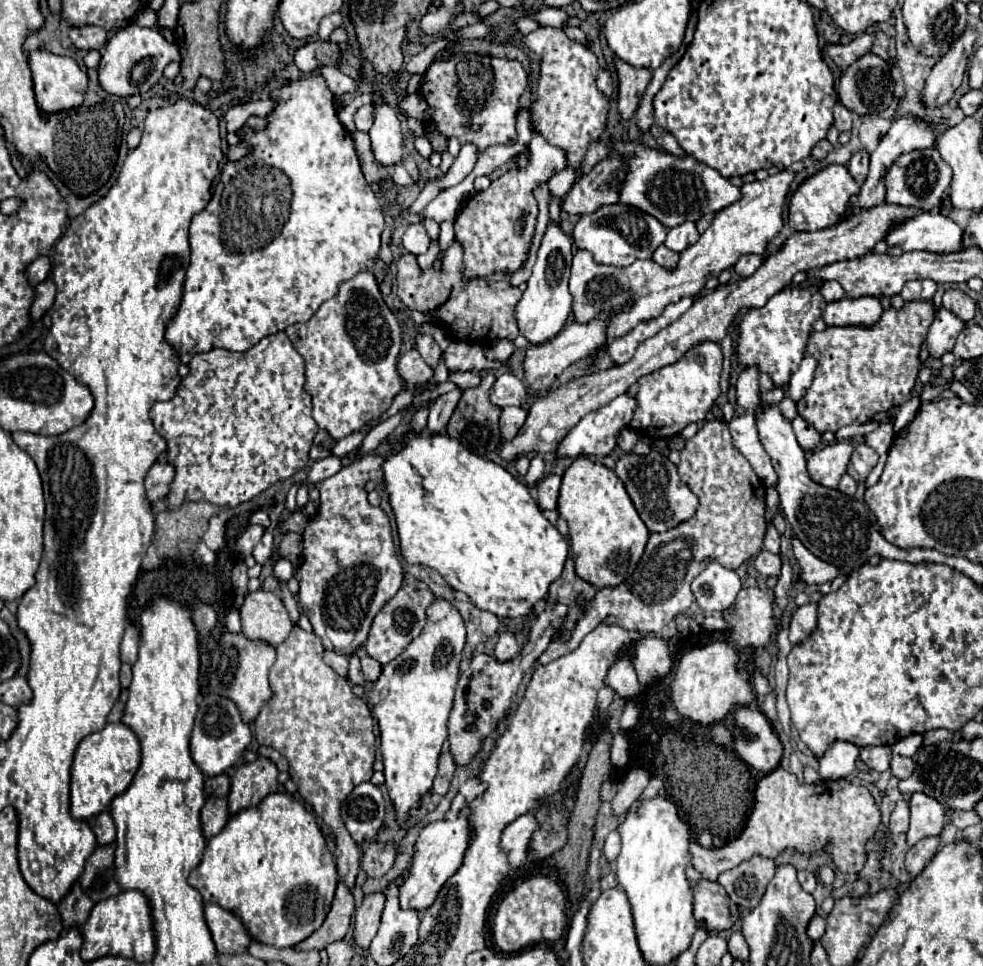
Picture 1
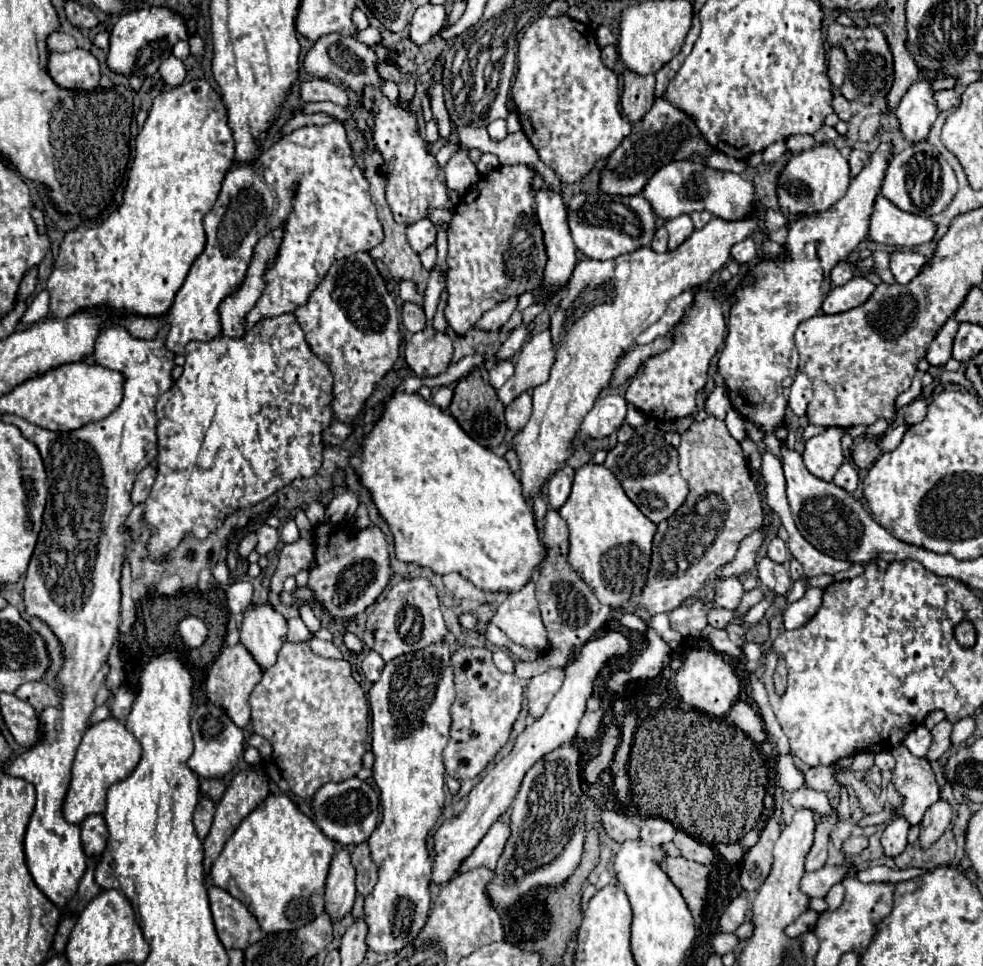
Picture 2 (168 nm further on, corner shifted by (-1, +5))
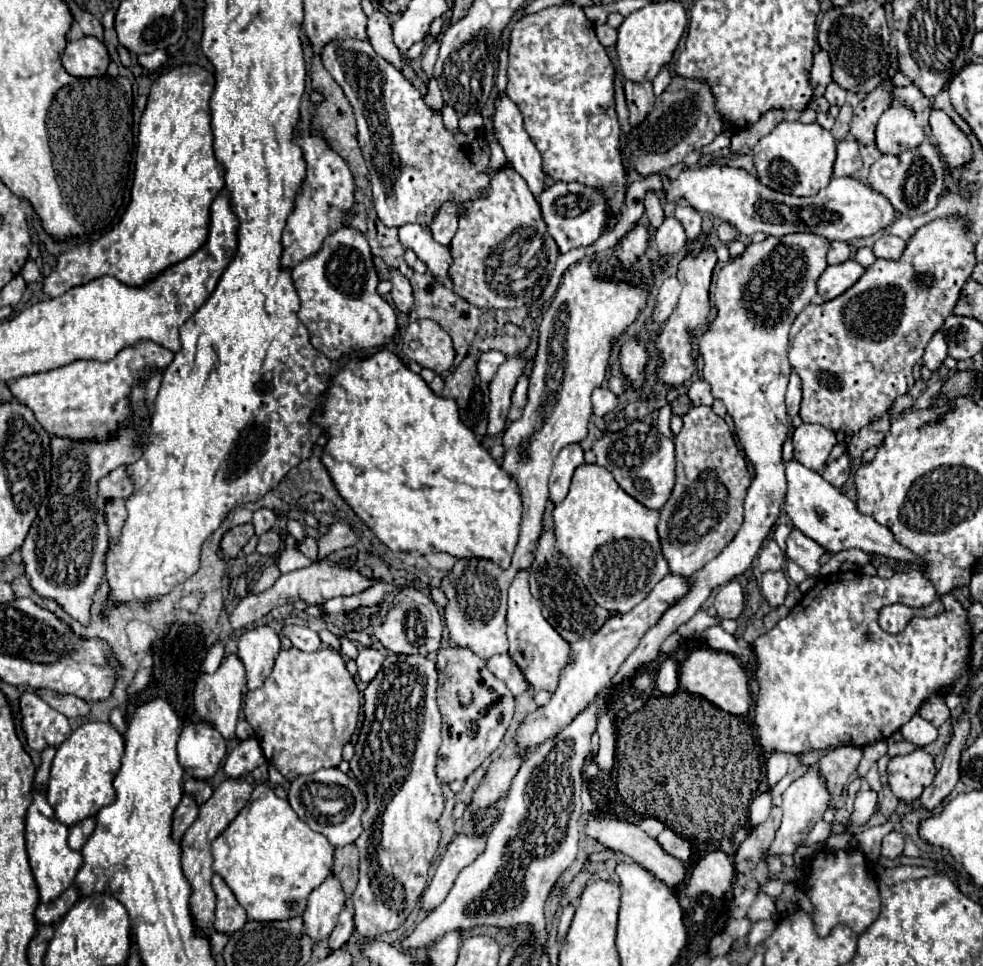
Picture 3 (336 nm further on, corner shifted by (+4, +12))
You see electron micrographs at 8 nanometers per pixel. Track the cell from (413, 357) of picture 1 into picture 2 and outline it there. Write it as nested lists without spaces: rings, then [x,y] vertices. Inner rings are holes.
[[[431,324],[425,332],[413,334],[405,346],[405,360],[419,378],[443,374],[451,364],[451,358],[453,358],[451,338],[435,332]]]

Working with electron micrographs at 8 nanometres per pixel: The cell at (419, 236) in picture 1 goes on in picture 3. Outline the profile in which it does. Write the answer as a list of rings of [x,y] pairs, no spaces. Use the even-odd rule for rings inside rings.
[[[402,225],[400,227],[400,243],[402,243],[404,249],[412,249],[418,255],[418,259],[422,263],[426,263],[428,273],[432,273],[436,279],[450,279],[448,269],[452,265],[452,253],[448,251],[446,245],[440,245],[440,243],[434,241],[434,237],[432,237],[428,227],[422,227],[422,225]]]

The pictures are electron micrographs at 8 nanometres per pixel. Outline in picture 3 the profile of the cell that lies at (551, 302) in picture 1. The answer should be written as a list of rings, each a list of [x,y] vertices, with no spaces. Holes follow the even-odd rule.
[[[508,95],[494,99],[492,123],[508,163],[526,179],[534,197],[544,191],[544,171],[540,169],[540,153],[524,129],[522,113]]]

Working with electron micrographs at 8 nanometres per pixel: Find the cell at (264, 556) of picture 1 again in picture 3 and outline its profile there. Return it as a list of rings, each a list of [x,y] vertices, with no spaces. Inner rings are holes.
[[[258,509],[258,511],[254,511],[254,519],[252,519],[252,523],[254,523],[256,535],[262,535],[262,533],[266,533],[268,529],[274,527],[274,523],[276,523],[276,515],[274,515],[272,509]]]

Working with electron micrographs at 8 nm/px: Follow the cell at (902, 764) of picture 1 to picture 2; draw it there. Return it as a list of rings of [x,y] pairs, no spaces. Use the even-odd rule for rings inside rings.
[[[903,744],[891,750],[897,766],[893,770],[893,784],[903,796],[901,814],[909,824],[921,824],[925,812],[941,800],[935,774],[927,758],[913,756]]]

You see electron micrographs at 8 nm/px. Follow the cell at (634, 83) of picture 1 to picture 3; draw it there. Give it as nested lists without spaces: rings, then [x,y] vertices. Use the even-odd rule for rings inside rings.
[[[626,81],[624,83],[624,91],[626,91],[626,103],[630,109],[630,125],[636,127],[640,125],[646,115],[652,111],[656,95],[652,91],[652,83],[634,83],[634,81]]]

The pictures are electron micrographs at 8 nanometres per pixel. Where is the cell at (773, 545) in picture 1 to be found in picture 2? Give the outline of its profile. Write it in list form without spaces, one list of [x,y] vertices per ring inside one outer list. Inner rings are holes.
[[[773,538],[769,544],[767,544],[767,556],[779,564],[785,564],[787,562],[787,546],[781,538]]]

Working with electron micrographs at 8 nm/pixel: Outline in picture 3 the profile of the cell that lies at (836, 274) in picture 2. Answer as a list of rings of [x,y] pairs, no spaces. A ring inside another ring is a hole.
[[[832,241],[828,249],[828,263],[838,265],[840,261],[850,259],[850,245],[844,241]]]

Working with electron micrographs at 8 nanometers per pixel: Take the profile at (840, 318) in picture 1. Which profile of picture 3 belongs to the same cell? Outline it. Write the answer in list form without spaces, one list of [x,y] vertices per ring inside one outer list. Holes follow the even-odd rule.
[[[848,259],[838,265],[828,265],[818,279],[818,293],[824,297],[824,301],[830,301],[844,293],[846,289],[850,289],[860,279],[862,273],[864,267],[854,259]]]

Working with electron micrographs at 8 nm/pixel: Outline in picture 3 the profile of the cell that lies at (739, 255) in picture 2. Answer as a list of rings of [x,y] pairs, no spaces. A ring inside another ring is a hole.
[[[718,223],[716,233],[718,233],[718,239],[722,243],[730,243],[730,241],[734,241],[738,237],[738,231],[730,223]]]

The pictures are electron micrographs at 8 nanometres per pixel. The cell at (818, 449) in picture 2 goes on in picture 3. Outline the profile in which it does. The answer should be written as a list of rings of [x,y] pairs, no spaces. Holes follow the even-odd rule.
[[[802,423],[792,435],[794,459],[812,471],[822,471],[824,463],[836,445],[836,435],[824,425]]]

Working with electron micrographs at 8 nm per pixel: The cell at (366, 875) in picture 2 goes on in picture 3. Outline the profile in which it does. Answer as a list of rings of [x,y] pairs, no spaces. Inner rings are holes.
[[[354,843],[334,851],[332,871],[340,879],[344,895],[352,897],[352,893],[356,889],[356,881],[358,881],[358,853],[356,853],[356,845]]]

